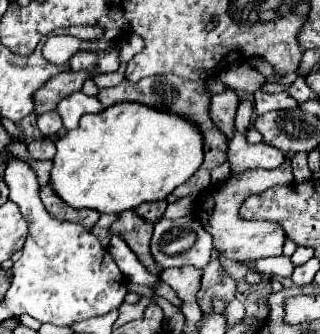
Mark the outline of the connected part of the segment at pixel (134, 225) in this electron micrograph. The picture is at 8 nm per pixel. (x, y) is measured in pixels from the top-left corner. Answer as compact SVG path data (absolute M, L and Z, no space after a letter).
M124 211L118 215L118 219L110 225L110 233L118 235L126 241L126 245L136 253L136 257L142 261L142 265L158 275L162 267L158 267L150 255L150 239L152 239L152 227L154 223L142 219L136 211Z

